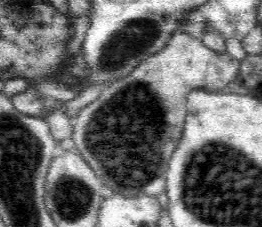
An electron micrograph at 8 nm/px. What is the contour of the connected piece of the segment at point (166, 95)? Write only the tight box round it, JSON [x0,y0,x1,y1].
[72,31,240,196]

